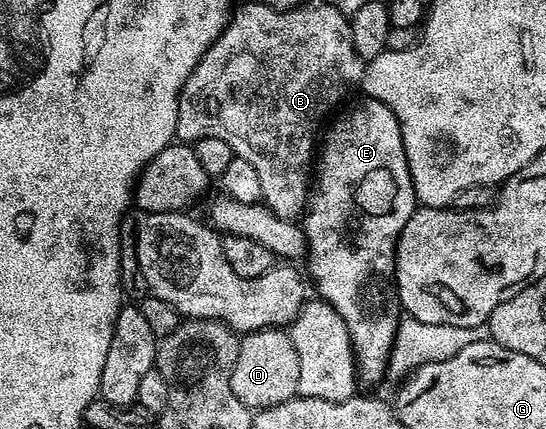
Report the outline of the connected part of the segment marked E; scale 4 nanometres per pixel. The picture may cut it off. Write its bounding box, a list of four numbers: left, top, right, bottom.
[302,98,418,379]

